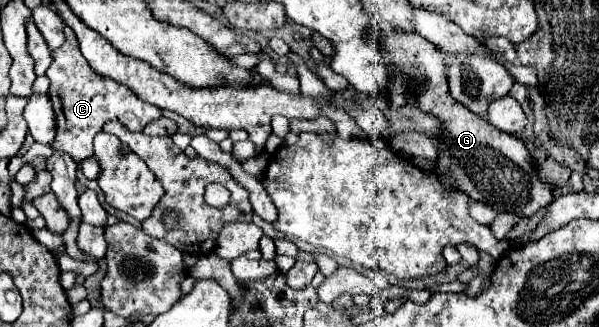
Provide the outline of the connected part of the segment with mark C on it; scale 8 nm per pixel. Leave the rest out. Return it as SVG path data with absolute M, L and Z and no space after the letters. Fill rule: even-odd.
M65 25L65 37L67 37L65 43L51 53L53 63L47 69L47 77L51 81L49 99L53 101L53 111L57 117L57 135L55 135L55 141L51 143L51 147L55 151L69 153L77 163L81 163L83 159L93 155L93 137L101 131L101 127L109 119L121 121L131 131L143 131L143 127L149 121L161 117L161 109L157 109L155 105L143 103L125 85L95 73L89 67L87 59L81 55L73 29L67 25ZM105 107L115 107L115 109L105 111Z

